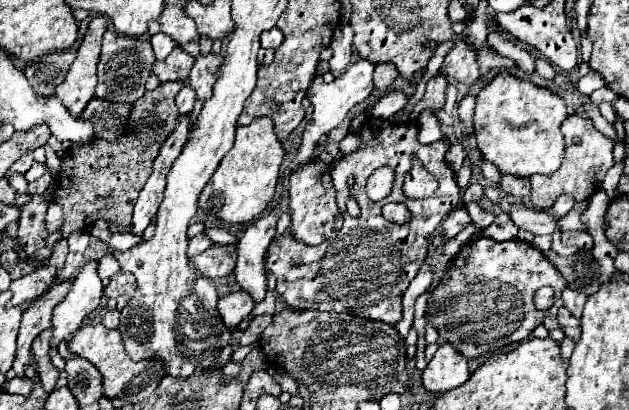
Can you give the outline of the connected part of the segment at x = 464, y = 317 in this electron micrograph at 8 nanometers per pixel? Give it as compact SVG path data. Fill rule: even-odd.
M477 238L467 242L449 262L439 284L427 300L429 324L439 332L439 344L455 346L465 358L475 360L489 352L527 340L547 316L557 316L563 306L561 292L567 280L533 244L521 240L495 242ZM539 288L555 288L555 304L551 310L537 310L533 296Z

